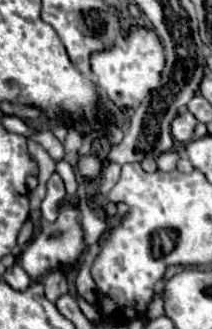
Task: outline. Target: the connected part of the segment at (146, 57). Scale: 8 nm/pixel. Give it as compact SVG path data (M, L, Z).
M133 27L125 39L125 49L113 47L109 51L93 53L91 69L97 87L117 105L117 107L137 107L149 91L155 89L155 73L163 69L163 45L153 29Z

